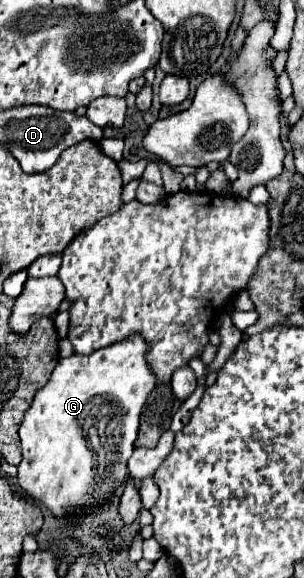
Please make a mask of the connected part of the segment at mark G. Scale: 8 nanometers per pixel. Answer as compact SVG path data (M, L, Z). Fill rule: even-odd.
M141 335L127 337L91 355L71 355L59 359L49 381L35 393L29 411L19 427L23 459L19 463L19 485L39 499L53 515L67 515L73 509L85 509L87 499L109 497L127 477L127 459L137 439L141 407L155 389L157 379L147 363L149 345Z

